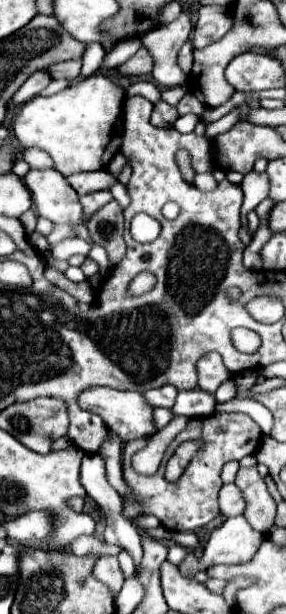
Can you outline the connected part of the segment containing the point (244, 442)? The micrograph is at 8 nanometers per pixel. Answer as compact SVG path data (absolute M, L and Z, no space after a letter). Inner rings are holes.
M216 413L210 417L202 417L202 419L192 419L188 427L182 433L178 433L176 439L170 443L160 469L150 477L138 475L130 467L132 455L138 449L142 449L144 441L124 443L124 461L122 461L124 463L124 483L128 485L132 499L122 495L124 499L122 515L128 519L134 519L136 515L156 515L166 529L170 527L170 531L192 531L196 527L204 527L218 515L218 491L222 487L220 471L224 463L228 463L230 459L242 459L244 455L256 453L256 449L260 447L260 439L262 439L260 427L244 413ZM184 441L202 441L202 445L198 453L190 459L178 483L168 483L164 479L164 465L172 457L176 447Z

